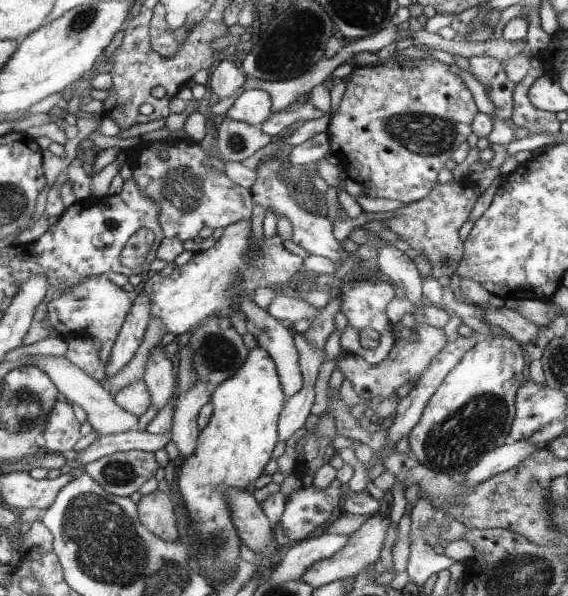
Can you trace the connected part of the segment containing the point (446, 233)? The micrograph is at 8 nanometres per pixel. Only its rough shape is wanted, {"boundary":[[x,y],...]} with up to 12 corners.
{"boundary":[[438,184],[397,209],[387,230],[420,249],[443,288],[463,259],[459,227],[477,197]]}

